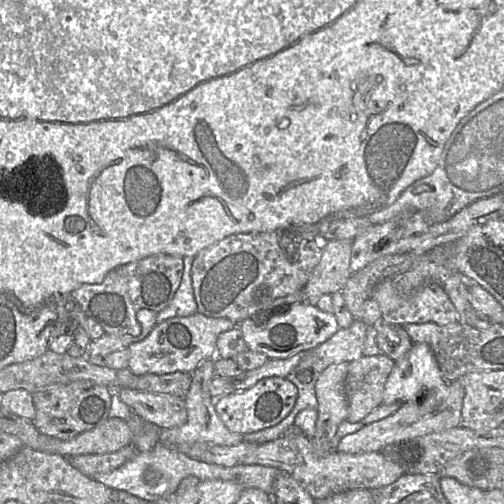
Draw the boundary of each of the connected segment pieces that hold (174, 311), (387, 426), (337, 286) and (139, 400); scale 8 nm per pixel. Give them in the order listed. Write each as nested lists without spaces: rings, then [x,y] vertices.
[[[194,257],[183,258],[184,270],[181,283],[168,306],[157,314],[157,324],[173,317],[187,317],[197,311],[191,280],[191,266]]]
[[[458,380],[450,382],[447,397],[435,410],[424,410],[413,402],[403,403],[394,414],[366,424],[357,432],[341,438],[336,451],[349,454],[381,452],[383,448],[394,443],[458,427],[461,425],[464,395],[464,387]]]
[[[331,240],[304,288],[305,301],[316,304],[324,294],[342,291],[351,276],[352,240]]]
[[[120,388],[112,391],[117,392],[121,401],[124,402],[134,414],[138,415],[145,422],[157,426],[161,430],[182,426],[187,421],[185,398],[130,388]]]

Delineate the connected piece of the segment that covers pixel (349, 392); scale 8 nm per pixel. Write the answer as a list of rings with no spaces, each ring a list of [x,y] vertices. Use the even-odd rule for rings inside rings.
[[[384,353],[373,356],[362,355],[349,363],[345,380],[348,422],[361,422],[382,404],[385,383],[395,363]]]

